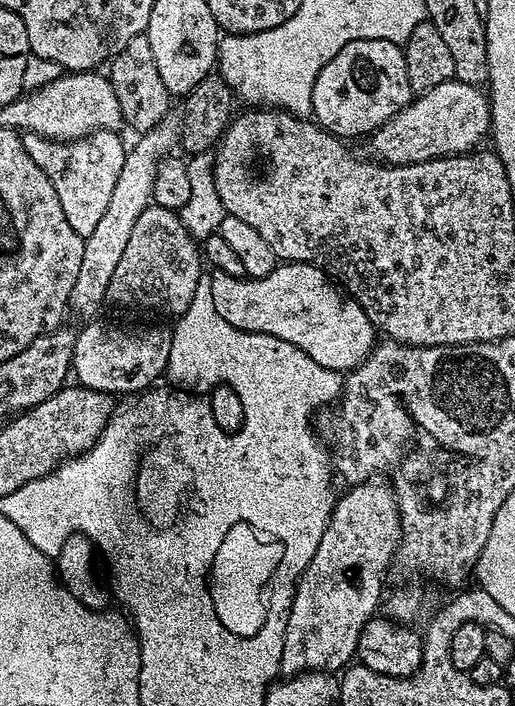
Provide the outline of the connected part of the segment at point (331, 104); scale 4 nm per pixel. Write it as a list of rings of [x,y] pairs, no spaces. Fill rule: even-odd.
[[[355,40],[342,46],[342,50],[322,66],[314,82],[312,116],[315,123],[334,136],[367,137],[413,99],[403,47],[389,40]]]

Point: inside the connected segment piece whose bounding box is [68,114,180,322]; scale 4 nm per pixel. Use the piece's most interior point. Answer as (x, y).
(103, 248)

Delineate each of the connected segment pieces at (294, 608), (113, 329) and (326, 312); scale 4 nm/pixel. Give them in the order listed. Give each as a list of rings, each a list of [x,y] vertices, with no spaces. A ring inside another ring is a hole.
[[[369,478],[349,487],[347,491],[341,500],[339,497],[333,503],[322,542],[318,542],[318,550],[314,550],[310,566],[300,575],[300,581],[296,584],[282,642],[281,677],[291,678],[302,672],[336,674],[349,667],[356,656],[362,630],[377,615],[376,607],[379,604],[381,607],[385,595],[384,575],[388,567],[393,567],[396,550],[400,547],[400,507],[396,501],[396,491],[391,483],[380,478]]]
[[[100,322],[85,323],[76,334],[72,372],[80,379],[79,387],[109,394],[140,394],[165,375],[172,338],[168,328],[119,328],[116,324],[96,323]]]
[[[293,263],[292,268],[292,300],[272,300],[272,276],[264,276],[261,280],[251,278],[234,278],[225,272],[213,271],[207,277],[210,286],[211,311],[217,317],[225,319],[230,326],[238,330],[256,334],[273,335],[274,338],[290,342],[298,350],[302,350],[318,366],[326,366],[326,370],[334,370],[341,374],[347,374],[358,367],[362,361],[372,352],[378,340],[378,333],[372,327],[372,320],[366,318],[360,303],[349,298],[329,277],[323,268],[315,264]]]

